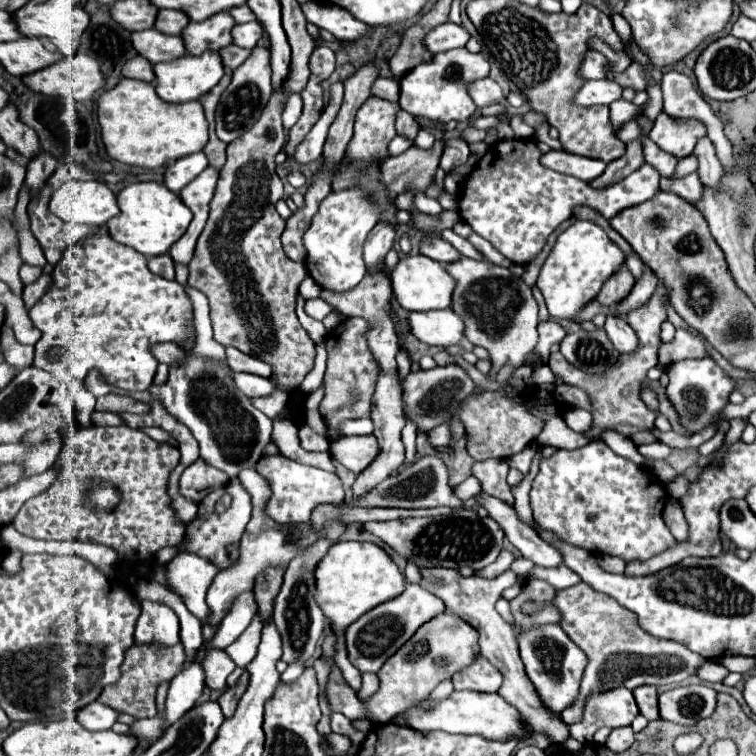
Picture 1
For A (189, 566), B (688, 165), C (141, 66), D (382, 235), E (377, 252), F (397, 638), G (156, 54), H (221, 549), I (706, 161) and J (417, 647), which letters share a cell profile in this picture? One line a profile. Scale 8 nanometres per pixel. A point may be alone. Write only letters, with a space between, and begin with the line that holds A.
A
B
C
D E
F
G
H
I
J

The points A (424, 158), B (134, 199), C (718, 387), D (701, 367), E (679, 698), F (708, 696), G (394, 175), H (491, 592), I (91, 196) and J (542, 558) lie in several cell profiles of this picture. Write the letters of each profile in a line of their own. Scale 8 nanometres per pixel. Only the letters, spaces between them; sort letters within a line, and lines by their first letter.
A G
B
C D
E F
H
I
J

